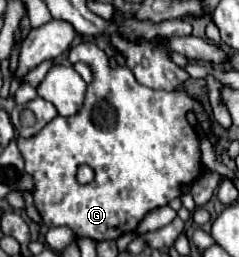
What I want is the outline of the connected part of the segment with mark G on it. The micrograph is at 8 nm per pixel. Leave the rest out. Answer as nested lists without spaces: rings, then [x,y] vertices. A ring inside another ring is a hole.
[[[83,42],[71,48],[71,62],[85,62],[91,66],[93,82],[87,86],[85,102],[81,110],[73,116],[55,116],[39,134],[33,138],[17,138],[21,156],[25,158],[25,170],[35,178],[35,206],[43,216],[43,222],[53,226],[67,226],[77,236],[89,236],[93,240],[113,240],[127,232],[135,232],[139,222],[147,212],[167,206],[169,200],[179,198],[185,186],[191,186],[203,172],[201,162],[201,138],[199,130],[209,134],[213,148],[217,148],[217,136],[213,132],[213,122],[199,100],[191,98],[181,90],[153,90],[139,84],[127,66],[111,68],[107,54],[91,42]],[[187,112],[195,112],[197,128],[189,124]],[[79,164],[89,164],[95,170],[95,180],[91,184],[79,186],[75,172]]]

